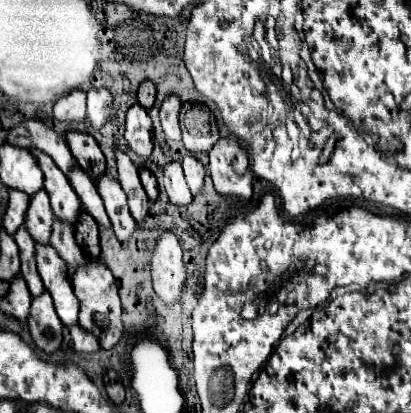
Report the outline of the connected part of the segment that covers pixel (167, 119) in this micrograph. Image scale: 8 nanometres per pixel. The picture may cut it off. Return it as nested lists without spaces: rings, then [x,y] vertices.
[[[176,95],[166,97],[160,107],[160,121],[162,121],[162,129],[164,129],[164,135],[168,141],[182,141],[182,131],[180,131],[180,123],[178,123],[180,107],[182,107],[182,103]]]

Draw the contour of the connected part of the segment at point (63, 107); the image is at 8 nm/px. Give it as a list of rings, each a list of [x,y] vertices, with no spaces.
[[[76,89],[70,95],[58,99],[54,105],[54,119],[66,127],[82,123],[86,119],[86,93]]]

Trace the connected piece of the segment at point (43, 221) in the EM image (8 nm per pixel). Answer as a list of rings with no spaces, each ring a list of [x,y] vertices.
[[[40,191],[40,193],[36,193],[36,197],[30,199],[26,229],[34,241],[38,241],[42,245],[50,245],[52,225],[54,225],[54,213],[50,209],[48,195],[46,195],[46,191]]]

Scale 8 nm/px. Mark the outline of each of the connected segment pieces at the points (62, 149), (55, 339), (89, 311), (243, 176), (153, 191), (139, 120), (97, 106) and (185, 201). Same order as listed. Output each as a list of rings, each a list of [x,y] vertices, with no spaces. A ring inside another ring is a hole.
[[[24,121],[20,123],[16,129],[10,131],[8,139],[10,145],[20,147],[20,149],[38,149],[46,155],[52,157],[52,161],[68,175],[72,165],[76,165],[76,159],[72,157],[68,143],[58,137],[48,125],[40,123],[40,121]]]
[[[42,293],[40,297],[32,299],[28,327],[30,327],[30,335],[32,335],[36,349],[40,349],[46,355],[52,355],[60,349],[64,325],[60,317],[56,315],[50,293]]]
[[[90,261],[84,269],[76,269],[76,273],[72,273],[72,287],[80,301],[80,327],[92,333],[102,349],[114,349],[124,335],[124,323],[116,281],[108,267],[102,261]]]
[[[220,139],[210,151],[210,177],[214,187],[224,197],[250,199],[252,173],[248,169],[248,155],[236,141]]]
[[[140,167],[140,179],[142,179],[142,185],[144,185],[144,191],[150,199],[150,203],[156,203],[158,201],[158,183],[156,183],[156,177],[152,171],[148,171],[146,167]]]
[[[138,103],[132,105],[126,115],[124,139],[128,147],[144,161],[152,155],[152,147],[154,147],[152,145],[152,121],[148,113],[144,111],[144,107],[140,107]]]
[[[90,89],[88,91],[88,121],[94,129],[102,129],[110,121],[112,113],[112,95],[108,89]]]
[[[168,163],[164,167],[164,189],[166,189],[172,205],[188,207],[192,203],[192,193],[184,181],[184,173],[180,169],[180,163]]]

